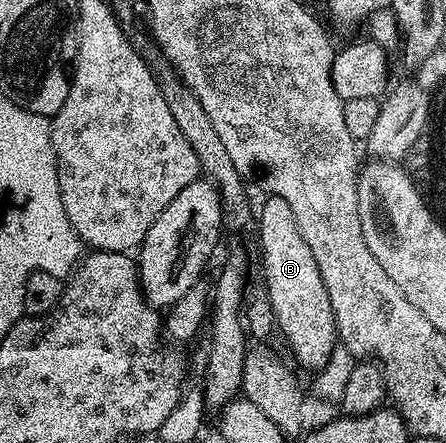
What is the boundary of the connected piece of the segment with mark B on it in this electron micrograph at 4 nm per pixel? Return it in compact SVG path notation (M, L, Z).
M268 195L265 200L260 207L260 255L264 258L264 281L268 289L266 298L272 306L275 324L279 331L281 329L284 333L297 361L302 366L309 367L309 372L315 373L324 368L326 361L330 361L330 353L334 353L338 345L336 318L330 305L330 293L326 293L322 273L318 273L318 261L314 261L314 253L310 253L310 245L306 245L298 229L298 221L294 221L290 204L277 195Z

